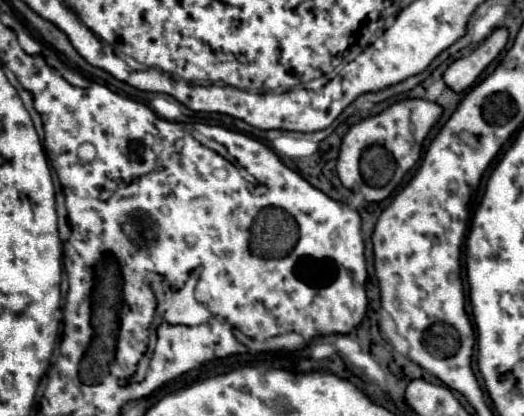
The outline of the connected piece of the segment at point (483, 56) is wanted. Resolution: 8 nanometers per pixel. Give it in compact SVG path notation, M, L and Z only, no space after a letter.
M496 29L484 43L480 43L470 55L456 59L446 71L444 71L444 81L448 87L454 91L464 91L468 89L476 77L488 67L490 61L498 57L498 53L506 47L508 41L508 31L506 29Z

